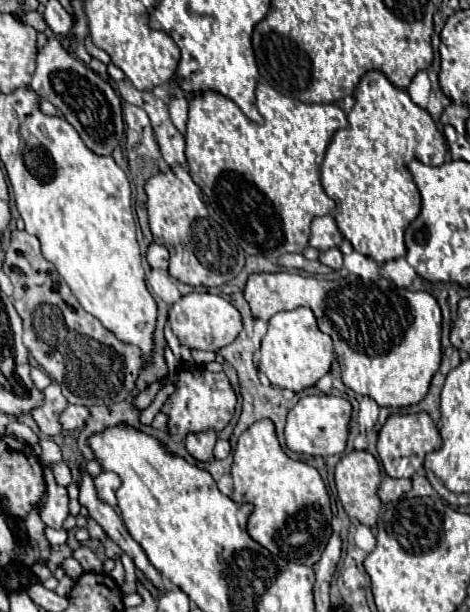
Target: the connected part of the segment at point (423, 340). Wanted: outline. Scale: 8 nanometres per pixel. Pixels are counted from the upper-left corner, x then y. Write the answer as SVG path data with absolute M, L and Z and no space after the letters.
M290 271L280 273L250 273L244 285L244 299L248 301L256 319L268 321L280 311L292 311L296 307L308 307L318 319L322 333L328 333L334 341L334 351L342 367L342 381L354 393L368 395L380 407L410 407L420 403L430 387L432 375L438 371L442 359L442 313L436 299L426 291L408 291L394 285L390 279L378 281L324 281L316 277L304 277Z

